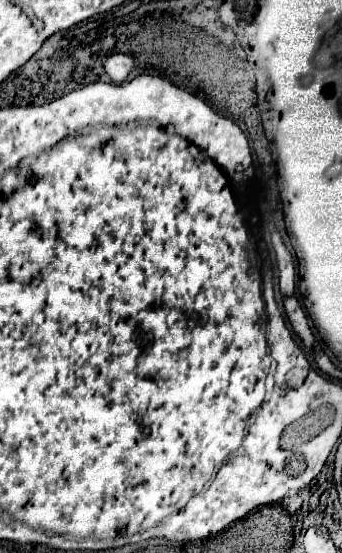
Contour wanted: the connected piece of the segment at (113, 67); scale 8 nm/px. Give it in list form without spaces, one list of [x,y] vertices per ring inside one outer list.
[[[111,54],[105,62],[103,62],[103,68],[107,72],[107,76],[113,80],[113,82],[123,82],[127,78],[127,74],[131,72],[133,68],[133,58],[129,54]]]

